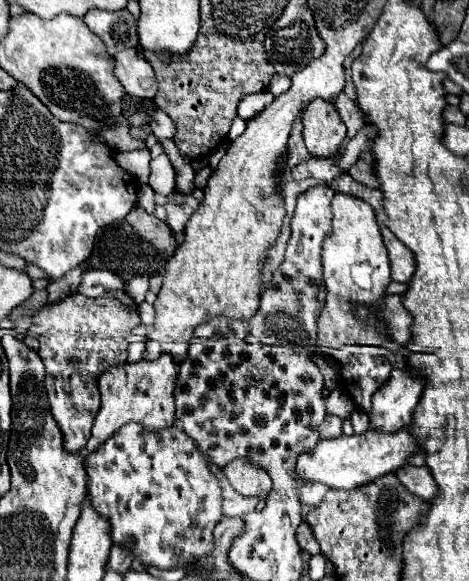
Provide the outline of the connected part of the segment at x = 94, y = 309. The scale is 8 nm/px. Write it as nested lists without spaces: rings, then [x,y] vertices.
[[[109,291],[95,299],[73,293],[59,303],[43,307],[33,317],[29,333],[41,343],[39,357],[45,363],[45,389],[51,413],[63,431],[67,451],[75,453],[87,445],[93,421],[101,407],[97,377],[127,359],[127,335],[139,325],[141,317],[137,303],[125,291]]]

